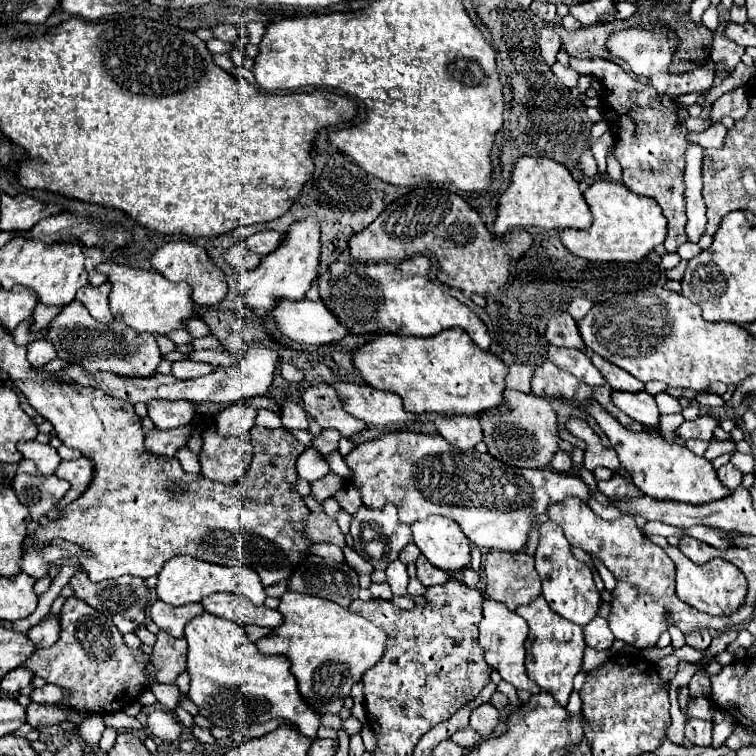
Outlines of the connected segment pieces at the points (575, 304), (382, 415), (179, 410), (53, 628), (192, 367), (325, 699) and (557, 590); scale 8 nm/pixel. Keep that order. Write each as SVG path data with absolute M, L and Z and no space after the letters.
M572 298L570 306L568 306L568 312L578 322L578 320L582 320L588 314L590 308L592 308L592 302L590 300L586 300L586 298Z
M332 382L338 398L344 404L344 410L360 420L366 420L370 426L392 426L396 422L416 420L410 412L404 412L402 400L398 394L388 390L378 390L372 386L360 386L350 382Z
M150 400L148 416L152 418L156 428L168 430L188 424L194 418L194 406L190 402L174 402L174 400Z
M58 616L44 618L40 624L36 624L28 630L28 638L32 640L34 648L48 648L58 640L58 636L60 636L58 628L60 628L58 626Z
M178 360L178 362L172 364L172 376L176 376L178 380L192 380L192 378L204 376L204 374L208 374L212 370L214 370L212 364L192 362L192 360Z
M284 592L280 598L280 606L278 612L284 616L282 626L272 628L268 636L260 638L256 642L258 650L262 654L284 654L290 658L292 662L292 674L298 680L298 688L300 694L304 696L304 700L316 708L320 714L328 714L334 712L338 714L344 698L350 694L350 688L354 682L358 682L362 678L362 674L372 668L372 664L376 664L376 660L380 660L380 656L384 654L384 632L374 626L372 622L368 622L366 618L350 612L348 608L342 608L340 604L332 602L332 600L324 600L318 596L308 596L308 594L300 594L300 592Z
M552 520L540 526L540 542L536 550L536 572L542 580L542 594L556 614L580 626L596 618L600 608L600 592L594 586L592 570L572 554L572 546L568 544L566 536L560 532L560 526Z

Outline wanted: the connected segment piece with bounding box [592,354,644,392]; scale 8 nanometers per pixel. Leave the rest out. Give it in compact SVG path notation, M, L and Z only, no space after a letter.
M592 354L592 364L600 370L600 374L606 378L606 382L612 386L612 390L622 390L622 392L640 392L644 386L640 380L636 380L632 374L624 372L622 368L616 368L614 364L608 364L602 356Z

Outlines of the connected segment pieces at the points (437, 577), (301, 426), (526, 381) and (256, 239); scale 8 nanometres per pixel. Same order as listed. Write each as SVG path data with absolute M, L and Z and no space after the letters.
M420 556L420 558L416 560L416 576L418 576L418 580L422 582L422 586L444 584L444 582L450 578L448 572L440 570L440 568L436 568L436 566L432 566L432 564L428 564L428 560L424 560L424 556Z
M291 400L282 404L282 426L286 430L308 430L308 416L300 404Z
M512 364L508 368L506 376L506 388L508 390L520 390L520 392L530 392L530 380L532 380L532 368L524 364Z
M260 230L252 236L248 236L244 240L244 244L246 244L246 248L250 248L252 252L256 252L260 256L268 256L282 244L282 234L276 230Z

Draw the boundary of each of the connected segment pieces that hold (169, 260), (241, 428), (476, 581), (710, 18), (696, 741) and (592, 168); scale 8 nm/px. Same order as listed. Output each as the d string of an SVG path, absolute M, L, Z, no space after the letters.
M168 242L164 244L154 256L152 256L152 268L156 272L160 272L164 278L168 278L170 282L186 282L192 288L192 300L198 306L216 306L228 292L226 286L226 278L222 268L218 268L206 248L198 246L198 244L190 244L190 242Z
M240 400L216 416L216 432L220 436L244 436L254 426L254 418L256 408L250 408L244 400Z
M466 568L466 570L464 570L464 574L462 574L462 582L468 584L470 588L474 588L474 590L486 592L486 590L484 590L484 584L482 584L482 580L480 580L480 576L478 576L478 572L472 570L472 568Z
M708 6L706 8L706 12L704 12L704 16L702 16L702 22L704 22L704 26L710 30L710 32L716 32L716 28L718 28L718 10L716 10L716 6Z
M698 718L688 720L686 730L684 730L684 740L698 746L711 745L712 722L710 720L698 720Z
M586 148L582 152L582 156L578 158L578 168L586 178L596 178L596 160L594 160L590 148Z

